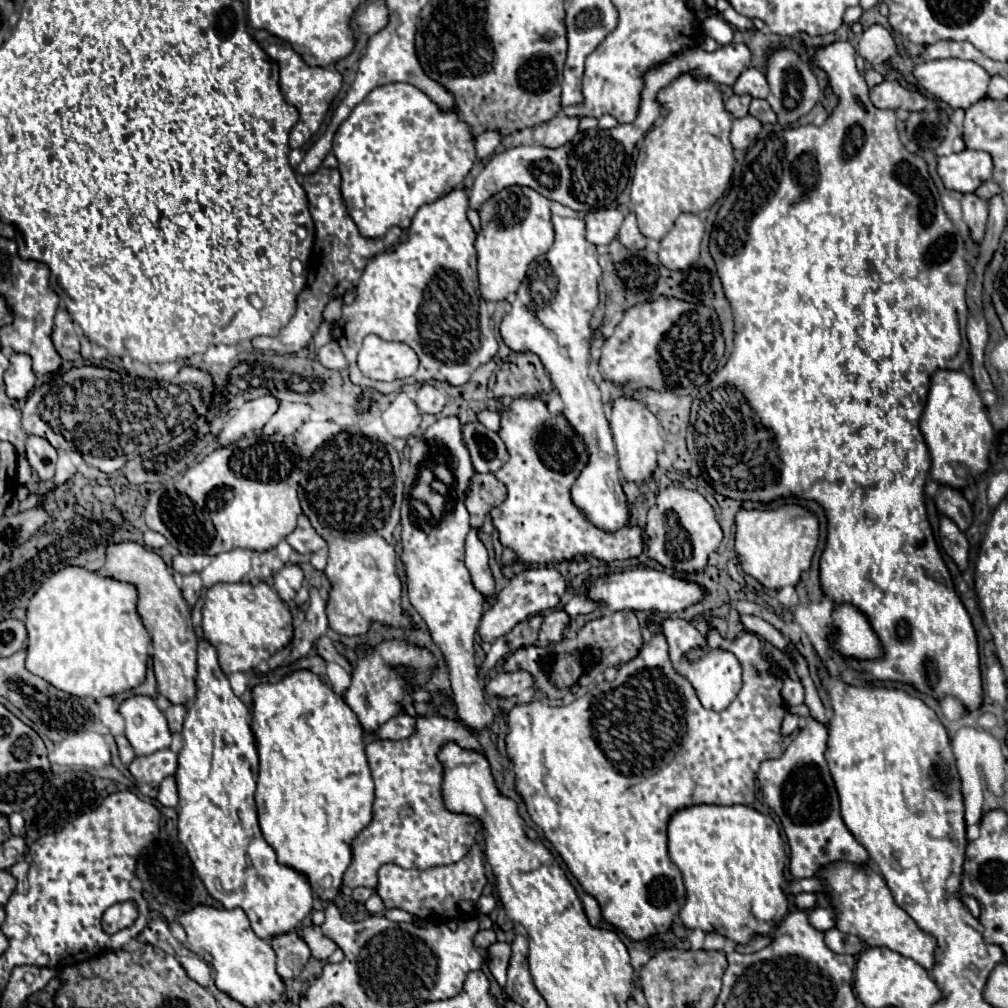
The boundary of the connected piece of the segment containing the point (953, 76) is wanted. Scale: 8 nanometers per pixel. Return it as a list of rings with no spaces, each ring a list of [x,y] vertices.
[[[959,58],[921,62],[913,68],[913,76],[915,76],[917,84],[921,88],[925,88],[931,96],[949,104],[951,108],[963,108],[963,110],[987,96],[987,84],[991,78],[979,64],[969,62],[969,60],[959,60]]]

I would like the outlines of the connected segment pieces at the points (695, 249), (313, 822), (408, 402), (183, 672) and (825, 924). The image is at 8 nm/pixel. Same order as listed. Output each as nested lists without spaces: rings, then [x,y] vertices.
[[[681,214],[671,232],[661,240],[659,262],[667,270],[687,270],[699,260],[699,244],[705,224],[695,214]]]
[[[295,670],[285,674],[279,682],[257,684],[251,692],[251,730],[259,752],[255,802],[263,836],[275,848],[281,864],[307,874],[321,900],[333,900],[339,894],[343,872],[351,864],[351,840],[371,822],[371,804],[375,794],[365,756],[363,728],[343,696],[335,694],[311,670]]]
[[[401,392],[383,412],[383,422],[393,438],[407,440],[419,430],[421,412],[415,406],[415,402],[405,392]]]
[[[117,542],[107,546],[105,564],[99,572],[101,576],[119,582],[129,582],[137,588],[137,612],[153,640],[153,670],[159,694],[163,694],[171,704],[189,702],[197,692],[197,638],[191,624],[191,610],[185,604],[181,590],[173,582],[171,568],[163,562],[163,558],[157,552],[147,550],[137,542]]]
[[[813,908],[809,910],[809,922],[813,928],[825,932],[835,926],[835,912],[831,908]]]

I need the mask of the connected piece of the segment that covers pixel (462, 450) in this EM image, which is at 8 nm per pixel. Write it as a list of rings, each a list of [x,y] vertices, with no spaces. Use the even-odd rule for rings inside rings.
[[[445,416],[433,422],[423,434],[425,440],[437,440],[435,442],[437,450],[447,448],[451,454],[449,464],[453,466],[453,474],[455,474],[457,504],[451,510],[447,510],[441,520],[435,520],[435,518],[425,520],[419,514],[417,516],[401,514],[401,562],[407,578],[409,602],[425,620],[433,636],[433,642],[439,646],[445,658],[459,716],[473,730],[483,730],[493,722],[493,710],[487,706],[483,698],[483,684],[481,684],[479,668],[475,666],[473,640],[475,640],[477,626],[481,622],[485,596],[473,586],[471,576],[463,562],[465,560],[463,544],[469,532],[469,512],[465,508],[467,484],[471,482],[475,468],[471,468],[471,458],[469,458],[467,446],[463,444],[463,436],[459,432],[461,426],[463,424],[459,422],[457,416]]]

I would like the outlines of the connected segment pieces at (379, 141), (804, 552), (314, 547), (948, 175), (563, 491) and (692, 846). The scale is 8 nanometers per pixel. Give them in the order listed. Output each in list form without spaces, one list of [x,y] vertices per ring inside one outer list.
[[[385,84],[359,102],[333,138],[333,154],[339,160],[341,194],[349,216],[365,238],[381,238],[391,226],[407,228],[423,204],[431,204],[455,190],[475,162],[475,140],[469,126],[455,110],[439,110],[429,96],[411,84]]]
[[[785,504],[777,510],[749,510],[749,512],[739,512],[735,516],[735,552],[741,562],[741,568],[745,574],[753,576],[757,582],[761,582],[765,588],[771,590],[781,590],[785,586],[797,586],[801,574],[809,570],[813,552],[817,548],[819,540],[819,520],[799,504]]]
[[[299,516],[297,528],[287,536],[287,544],[299,554],[313,554],[327,546],[325,540],[313,530],[313,526],[305,516]]]
[[[965,148],[959,154],[943,156],[937,160],[937,174],[947,190],[961,194],[975,192],[983,182],[991,178],[993,162],[987,152]]]
[[[515,400],[511,404],[511,410],[501,414],[499,436],[505,442],[511,458],[499,472],[495,472],[495,476],[507,486],[509,494],[501,506],[491,510],[491,522],[499,532],[501,544],[515,550],[523,564],[545,566],[561,560],[571,560],[577,554],[587,554],[601,562],[613,562],[635,558],[643,552],[643,530],[639,526],[625,526],[615,534],[607,534],[589,524],[589,520],[573,506],[569,490],[587,462],[587,452],[583,440],[575,434],[563,414],[551,414],[539,400]]]
[[[695,804],[677,810],[667,824],[669,856],[681,870],[685,882],[685,904],[679,910],[679,918],[687,928],[699,928],[703,932],[719,932],[737,944],[749,942],[751,934],[769,934],[773,924],[781,922],[787,914],[787,896],[783,892],[785,850],[777,824],[771,816],[757,812],[751,806],[715,806]]]

